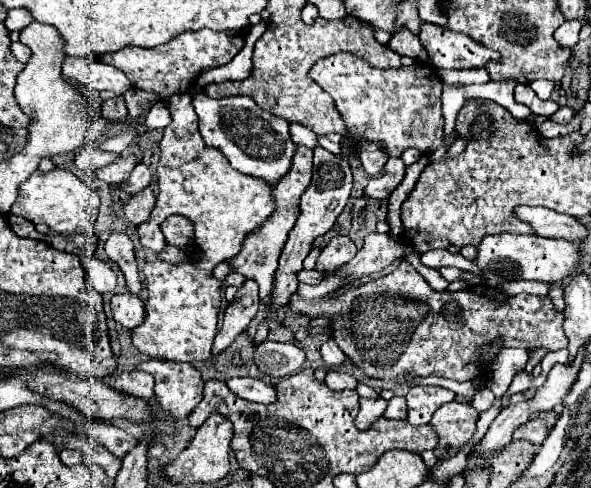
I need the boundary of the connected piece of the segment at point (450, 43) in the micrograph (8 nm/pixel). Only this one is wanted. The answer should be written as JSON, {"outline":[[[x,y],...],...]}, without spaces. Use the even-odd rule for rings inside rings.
{"outline":[[[423,24],[419,40],[429,54],[429,60],[435,68],[485,68],[487,62],[499,62],[499,54],[473,42],[465,34],[451,32],[437,24]]]}

